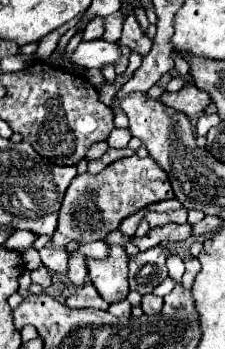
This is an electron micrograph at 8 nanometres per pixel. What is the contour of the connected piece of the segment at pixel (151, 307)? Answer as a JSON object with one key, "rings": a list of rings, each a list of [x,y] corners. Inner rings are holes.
{"rings":[[[146,294],[142,298],[142,310],[144,310],[144,314],[158,314],[162,310],[162,298],[158,298],[154,294]]]}

